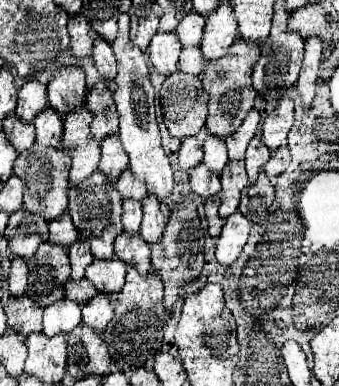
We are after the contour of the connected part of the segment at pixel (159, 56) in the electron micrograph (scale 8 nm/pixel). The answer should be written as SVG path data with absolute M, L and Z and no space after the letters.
M157 32L149 44L149 60L151 60L153 68L163 76L169 76L177 70L179 52L181 52L181 44L179 44L175 32L171 32L171 34Z

